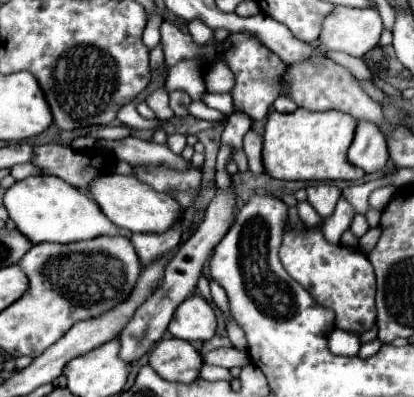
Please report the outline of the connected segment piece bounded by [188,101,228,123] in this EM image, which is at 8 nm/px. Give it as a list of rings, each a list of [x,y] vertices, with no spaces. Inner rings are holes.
[[[202,101],[192,102],[188,109],[192,116],[198,119],[210,121],[212,123],[225,121],[228,118],[221,112],[207,107]]]

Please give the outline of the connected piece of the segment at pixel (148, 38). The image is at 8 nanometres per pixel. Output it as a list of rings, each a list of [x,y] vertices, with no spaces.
[[[156,13],[150,15],[150,21],[148,21],[146,29],[144,29],[144,45],[148,49],[152,49],[154,45],[160,43],[160,23],[162,23],[162,17],[158,17]]]

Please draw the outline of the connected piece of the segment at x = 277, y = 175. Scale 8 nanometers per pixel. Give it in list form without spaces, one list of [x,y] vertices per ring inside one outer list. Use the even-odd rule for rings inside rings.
[[[296,109],[294,113],[282,115],[272,111],[268,115],[262,159],[266,175],[274,179],[308,179],[308,181],[358,181],[364,177],[356,165],[348,161],[348,147],[356,133],[356,119],[340,111],[316,113],[308,109]],[[282,171],[306,171],[306,177],[282,177]]]

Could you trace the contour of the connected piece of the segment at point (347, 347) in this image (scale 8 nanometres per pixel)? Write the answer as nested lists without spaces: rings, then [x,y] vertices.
[[[334,329],[328,337],[328,347],[336,355],[358,355],[360,349],[360,333]]]

